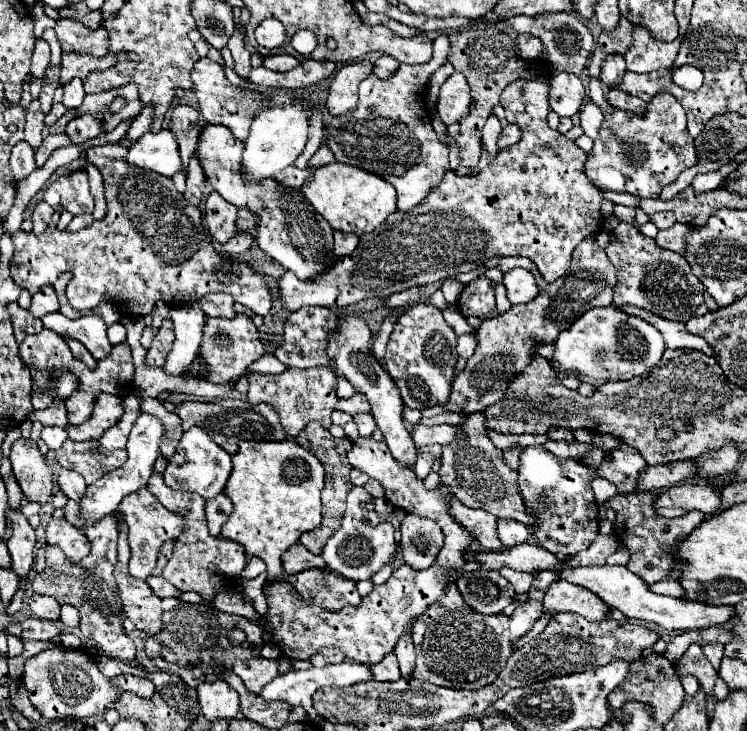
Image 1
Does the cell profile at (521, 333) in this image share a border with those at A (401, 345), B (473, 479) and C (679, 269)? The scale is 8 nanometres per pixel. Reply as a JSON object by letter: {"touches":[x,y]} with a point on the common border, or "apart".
{"A":{"touches":[451,389]},"B":{"touches":[474,412]},"C":{"touches":[615,273]}}

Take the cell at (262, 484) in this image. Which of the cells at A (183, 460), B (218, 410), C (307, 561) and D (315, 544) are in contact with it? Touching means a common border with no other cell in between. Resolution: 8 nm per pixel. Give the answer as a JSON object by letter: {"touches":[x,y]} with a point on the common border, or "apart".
{"A":{"touches":[230,474]},"B":{"touches":[256,440]},"C":{"touches":[282,555]},"D":{"touches":[308,531]}}

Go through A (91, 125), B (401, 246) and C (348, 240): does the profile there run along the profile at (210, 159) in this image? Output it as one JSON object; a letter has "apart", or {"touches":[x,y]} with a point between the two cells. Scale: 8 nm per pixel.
{"A":"apart","B":{"touches":[316,277]},"C":{"touches":[333,245]}}

